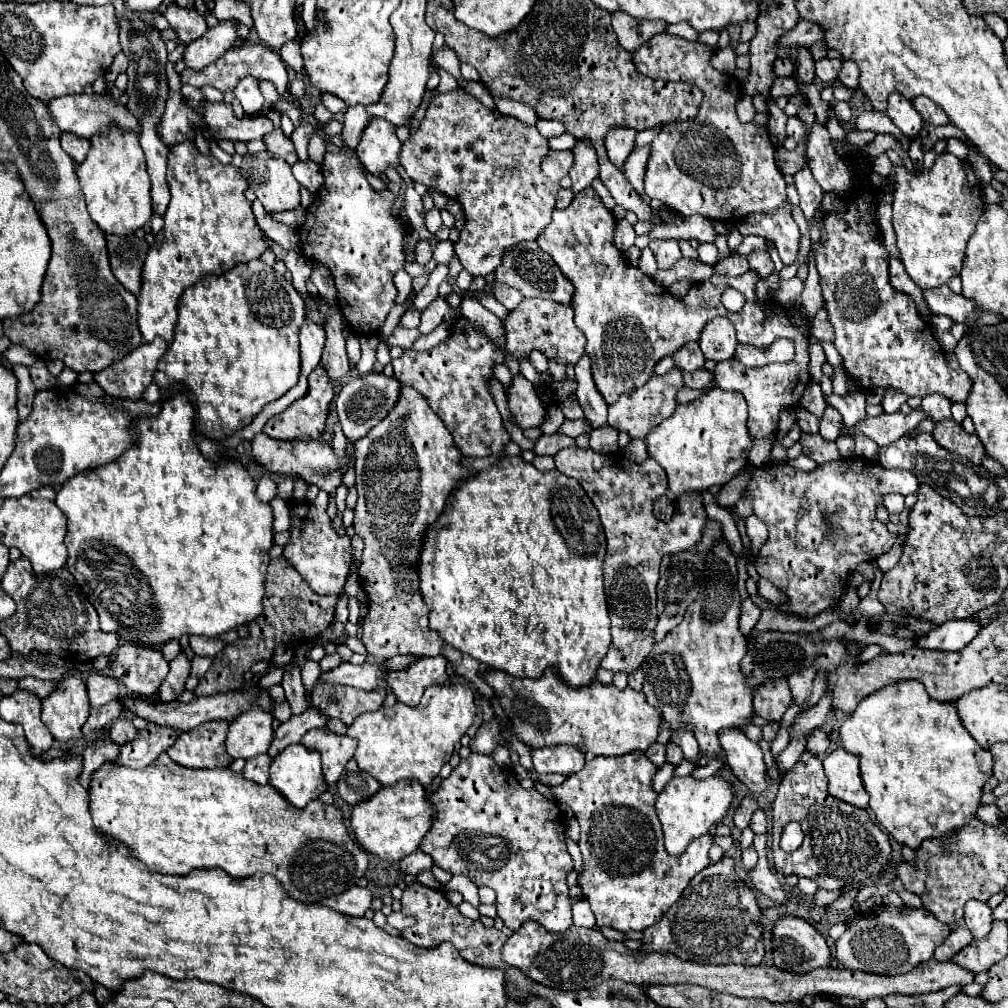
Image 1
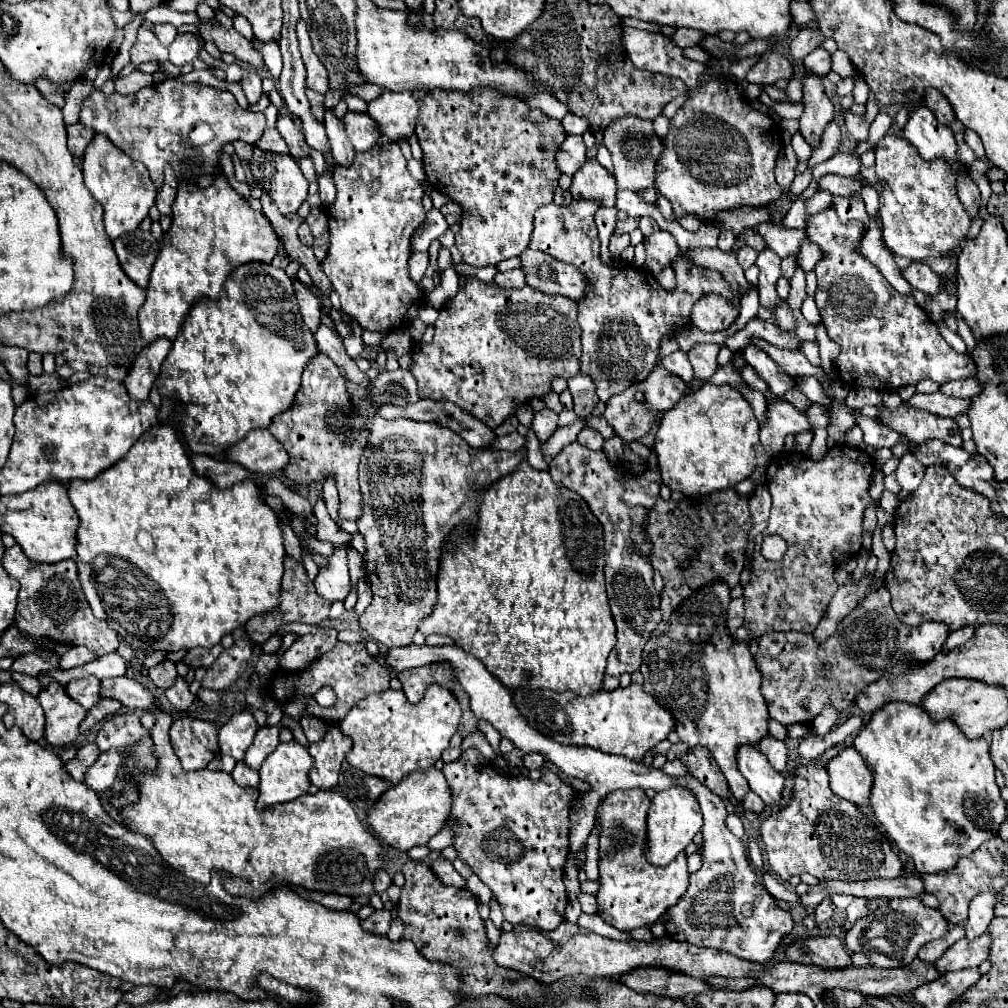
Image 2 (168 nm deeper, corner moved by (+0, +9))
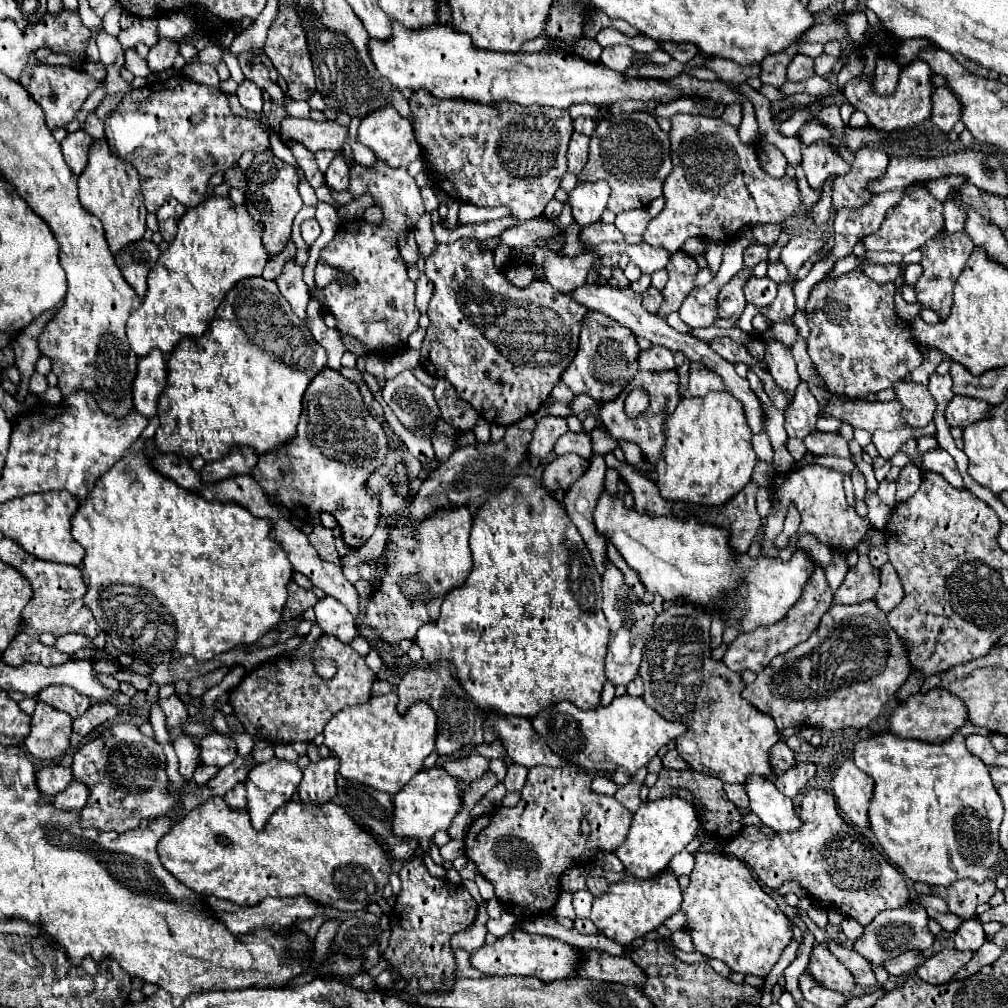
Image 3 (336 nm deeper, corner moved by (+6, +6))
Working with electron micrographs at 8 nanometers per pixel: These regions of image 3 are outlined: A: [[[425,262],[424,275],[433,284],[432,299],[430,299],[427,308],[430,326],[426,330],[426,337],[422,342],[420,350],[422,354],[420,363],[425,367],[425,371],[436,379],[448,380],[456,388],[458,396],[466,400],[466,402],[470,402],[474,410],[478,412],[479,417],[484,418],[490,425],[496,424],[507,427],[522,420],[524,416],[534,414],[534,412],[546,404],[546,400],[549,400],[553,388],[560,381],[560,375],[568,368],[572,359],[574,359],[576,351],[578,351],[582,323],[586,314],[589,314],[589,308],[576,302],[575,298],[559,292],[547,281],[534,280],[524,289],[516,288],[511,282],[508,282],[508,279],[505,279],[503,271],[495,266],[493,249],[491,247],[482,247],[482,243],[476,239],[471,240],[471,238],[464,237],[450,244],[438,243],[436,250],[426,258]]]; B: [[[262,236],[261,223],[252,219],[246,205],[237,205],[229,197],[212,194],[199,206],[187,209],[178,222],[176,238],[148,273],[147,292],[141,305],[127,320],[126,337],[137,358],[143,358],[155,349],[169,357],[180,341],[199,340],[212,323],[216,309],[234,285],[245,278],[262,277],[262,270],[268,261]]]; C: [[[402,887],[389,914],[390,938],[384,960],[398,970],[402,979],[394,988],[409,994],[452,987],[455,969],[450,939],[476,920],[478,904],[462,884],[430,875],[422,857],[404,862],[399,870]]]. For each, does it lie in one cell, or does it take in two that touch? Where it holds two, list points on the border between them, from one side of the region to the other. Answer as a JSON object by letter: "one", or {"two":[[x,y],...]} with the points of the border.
{"A":"one","B":"one","C":"one"}

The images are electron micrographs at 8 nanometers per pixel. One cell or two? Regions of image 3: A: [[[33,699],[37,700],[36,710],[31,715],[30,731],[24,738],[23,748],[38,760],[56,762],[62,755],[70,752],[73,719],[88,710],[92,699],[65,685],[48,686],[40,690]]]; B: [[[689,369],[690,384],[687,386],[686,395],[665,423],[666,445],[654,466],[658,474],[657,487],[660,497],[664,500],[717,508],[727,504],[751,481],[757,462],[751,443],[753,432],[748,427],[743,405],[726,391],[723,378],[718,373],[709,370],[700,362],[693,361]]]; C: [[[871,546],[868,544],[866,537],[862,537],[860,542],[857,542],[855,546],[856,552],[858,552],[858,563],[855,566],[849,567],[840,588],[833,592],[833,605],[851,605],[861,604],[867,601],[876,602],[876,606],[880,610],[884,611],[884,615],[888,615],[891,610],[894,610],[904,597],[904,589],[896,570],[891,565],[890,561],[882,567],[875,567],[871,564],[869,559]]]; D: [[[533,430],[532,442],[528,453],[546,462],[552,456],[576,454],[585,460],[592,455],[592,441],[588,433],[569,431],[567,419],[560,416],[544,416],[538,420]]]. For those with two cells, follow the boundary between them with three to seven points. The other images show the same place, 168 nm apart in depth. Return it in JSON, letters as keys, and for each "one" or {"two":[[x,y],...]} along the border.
{"A":{"two":[[37,701],[43,701],[55,709],[64,711],[72,719]]},"B":{"two":[[725,390],[721,392],[708,392],[702,397],[685,395]]},"C":{"two":[[881,567],[879,585],[873,599]]},"D":{"two":[[569,431],[566,431],[555,442],[552,455]]}}

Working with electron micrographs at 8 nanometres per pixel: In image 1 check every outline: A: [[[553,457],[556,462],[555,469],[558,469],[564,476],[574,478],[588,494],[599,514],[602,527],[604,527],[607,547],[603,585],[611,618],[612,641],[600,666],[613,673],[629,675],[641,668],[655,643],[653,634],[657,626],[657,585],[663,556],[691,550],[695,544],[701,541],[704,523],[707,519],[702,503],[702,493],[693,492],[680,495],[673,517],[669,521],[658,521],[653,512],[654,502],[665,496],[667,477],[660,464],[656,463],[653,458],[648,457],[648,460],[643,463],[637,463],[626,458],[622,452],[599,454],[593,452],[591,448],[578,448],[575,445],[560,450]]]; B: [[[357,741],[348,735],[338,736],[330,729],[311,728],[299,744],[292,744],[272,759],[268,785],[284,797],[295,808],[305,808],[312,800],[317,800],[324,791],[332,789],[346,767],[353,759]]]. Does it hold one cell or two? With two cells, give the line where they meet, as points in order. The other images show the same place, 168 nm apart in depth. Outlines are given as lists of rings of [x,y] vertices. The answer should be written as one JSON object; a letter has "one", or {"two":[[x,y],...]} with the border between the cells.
{"A":"one","B":{"two":[[299,743],[307,749],[315,751],[320,757],[321,772],[328,788]]}}

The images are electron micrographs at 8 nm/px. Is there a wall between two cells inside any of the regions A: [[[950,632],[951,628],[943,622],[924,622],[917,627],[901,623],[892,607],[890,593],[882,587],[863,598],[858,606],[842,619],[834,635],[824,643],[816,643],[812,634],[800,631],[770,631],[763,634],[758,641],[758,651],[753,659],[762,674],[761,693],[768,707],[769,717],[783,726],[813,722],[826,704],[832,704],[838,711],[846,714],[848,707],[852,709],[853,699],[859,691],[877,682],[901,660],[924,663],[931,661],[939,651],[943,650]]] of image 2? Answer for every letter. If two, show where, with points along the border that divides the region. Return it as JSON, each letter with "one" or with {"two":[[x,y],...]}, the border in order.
{"A":"one"}

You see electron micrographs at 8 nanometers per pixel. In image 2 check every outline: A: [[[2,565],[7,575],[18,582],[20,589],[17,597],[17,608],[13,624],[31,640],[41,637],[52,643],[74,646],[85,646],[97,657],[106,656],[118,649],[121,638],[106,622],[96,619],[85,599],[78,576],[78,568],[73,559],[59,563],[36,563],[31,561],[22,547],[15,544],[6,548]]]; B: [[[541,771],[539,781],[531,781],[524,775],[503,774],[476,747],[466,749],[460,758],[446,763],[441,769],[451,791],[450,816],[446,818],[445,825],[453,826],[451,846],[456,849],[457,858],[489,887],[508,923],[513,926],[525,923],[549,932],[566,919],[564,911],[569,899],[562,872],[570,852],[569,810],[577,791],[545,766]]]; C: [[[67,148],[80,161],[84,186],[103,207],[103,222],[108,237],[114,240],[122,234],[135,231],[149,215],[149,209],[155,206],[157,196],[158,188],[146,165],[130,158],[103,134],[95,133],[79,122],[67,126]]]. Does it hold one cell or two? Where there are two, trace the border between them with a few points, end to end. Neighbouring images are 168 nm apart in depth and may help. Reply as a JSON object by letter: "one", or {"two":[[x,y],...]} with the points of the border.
{"A":"one","B":"one","C":{"two":[[95,133],[83,150],[80,160]]}}

